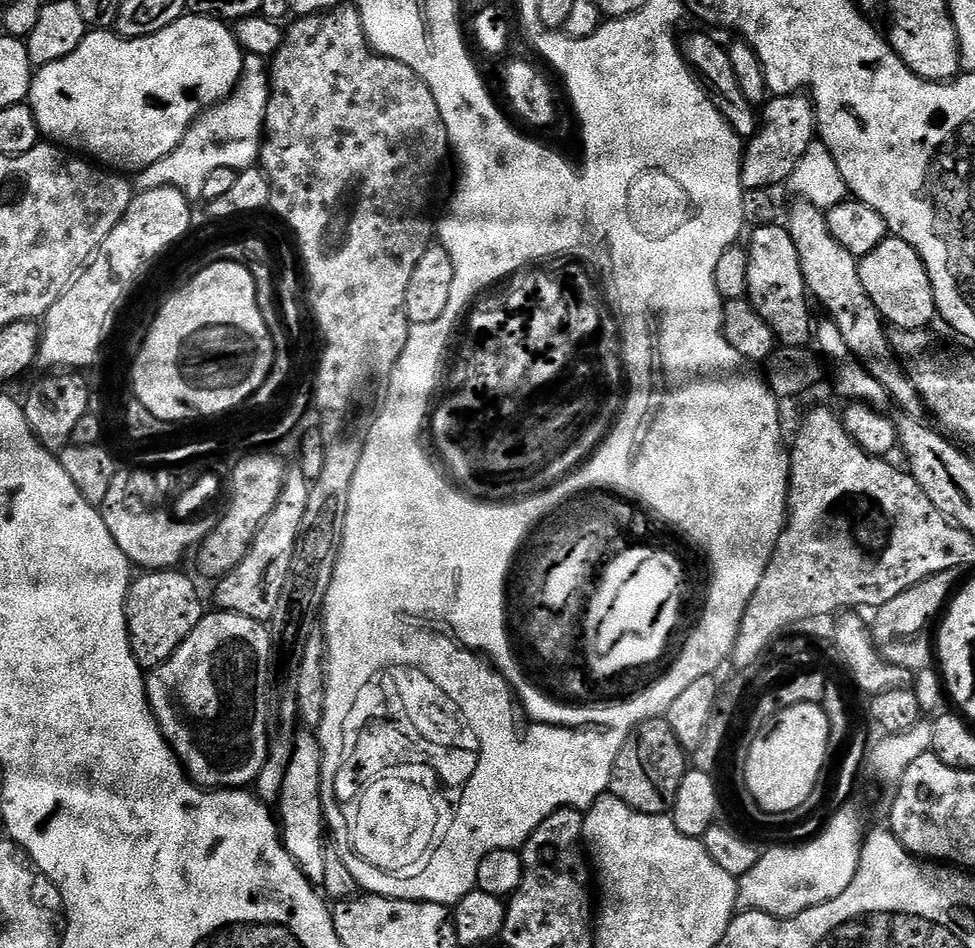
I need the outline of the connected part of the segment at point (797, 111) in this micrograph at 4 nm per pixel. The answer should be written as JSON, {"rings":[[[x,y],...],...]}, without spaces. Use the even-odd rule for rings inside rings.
{"rings":[[[807,95],[772,96],[762,108],[763,127],[751,140],[747,141],[740,161],[740,185],[750,188],[775,189],[775,184],[783,185],[795,167],[802,161],[806,150],[817,139],[816,110]]]}

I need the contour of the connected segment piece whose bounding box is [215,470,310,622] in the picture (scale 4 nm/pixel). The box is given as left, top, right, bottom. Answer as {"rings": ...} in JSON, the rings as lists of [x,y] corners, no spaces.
{"rings":[[[299,470],[289,471],[284,478],[282,494],[274,510],[266,518],[242,562],[234,570],[219,577],[216,584],[215,607],[221,612],[242,614],[251,620],[271,621],[274,610],[286,590],[286,578],[290,574],[290,562],[294,562],[296,547],[300,541],[302,518],[306,518],[309,480]]]}

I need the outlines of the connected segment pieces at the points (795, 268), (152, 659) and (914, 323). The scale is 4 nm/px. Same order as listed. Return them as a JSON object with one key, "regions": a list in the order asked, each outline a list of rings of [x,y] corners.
{"regions":[[[[779,223],[761,228],[752,228],[752,237],[746,241],[750,258],[747,299],[762,314],[766,326],[774,330],[777,341],[790,348],[805,347],[814,336],[814,319],[808,309],[810,293],[802,278],[802,262],[794,238],[790,238],[787,227]]],[[[148,570],[137,575],[128,587],[128,637],[132,656],[140,667],[151,670],[162,666],[190,638],[190,630],[206,614],[204,600],[196,584],[181,570]]],[[[889,235],[887,240],[874,246],[870,254],[859,257],[858,263],[862,286],[866,286],[870,302],[874,302],[874,306],[880,311],[880,317],[893,329],[919,332],[927,329],[932,319],[937,319],[936,299],[930,274],[914,246]]]]}

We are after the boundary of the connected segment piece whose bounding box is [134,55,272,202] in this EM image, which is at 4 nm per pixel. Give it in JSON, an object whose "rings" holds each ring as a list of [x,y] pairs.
{"rings":[[[244,57],[244,69],[236,89],[220,104],[203,112],[186,130],[182,142],[166,158],[154,162],[154,166],[135,173],[136,192],[176,188],[189,201],[196,202],[202,197],[202,186],[213,170],[234,170],[240,172],[251,168],[260,159],[260,145],[264,139],[266,106],[272,93],[270,64],[265,57]]]}

